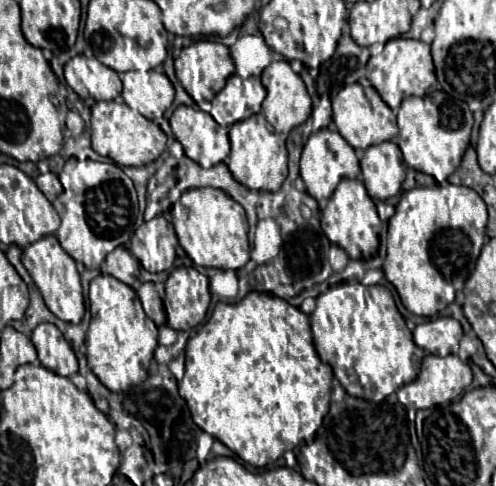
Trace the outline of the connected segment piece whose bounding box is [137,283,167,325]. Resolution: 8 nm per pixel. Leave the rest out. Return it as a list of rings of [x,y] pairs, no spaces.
[[[143,283],[137,293],[141,297],[141,303],[143,303],[143,309],[145,309],[147,317],[151,317],[155,321],[155,325],[165,325],[167,315],[165,315],[163,301],[159,299],[159,295],[155,291],[155,285],[153,283]]]

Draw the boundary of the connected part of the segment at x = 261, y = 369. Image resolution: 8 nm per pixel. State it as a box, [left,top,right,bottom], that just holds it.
[179,291,333,467]

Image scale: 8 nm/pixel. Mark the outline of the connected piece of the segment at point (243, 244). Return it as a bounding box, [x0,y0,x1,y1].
[171,189,249,269]

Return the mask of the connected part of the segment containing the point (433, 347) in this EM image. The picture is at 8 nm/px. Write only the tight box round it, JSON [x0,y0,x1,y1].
[413,317,463,357]

